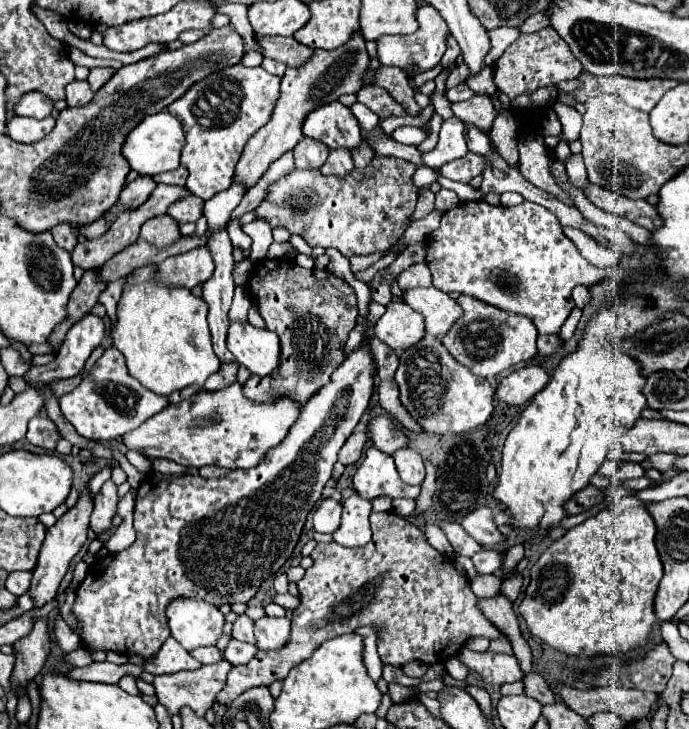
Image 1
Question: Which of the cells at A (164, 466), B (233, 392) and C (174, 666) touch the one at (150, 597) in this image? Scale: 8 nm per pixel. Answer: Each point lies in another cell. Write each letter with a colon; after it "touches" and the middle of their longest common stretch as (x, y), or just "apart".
A: touches (167, 473)
B: touches (274, 446)
C: touches (159, 649)

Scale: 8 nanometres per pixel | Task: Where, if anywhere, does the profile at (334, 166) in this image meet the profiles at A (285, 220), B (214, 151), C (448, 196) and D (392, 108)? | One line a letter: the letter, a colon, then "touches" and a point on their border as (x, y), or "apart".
A: touches (336, 175)
B: apart
C: apart
D: apart

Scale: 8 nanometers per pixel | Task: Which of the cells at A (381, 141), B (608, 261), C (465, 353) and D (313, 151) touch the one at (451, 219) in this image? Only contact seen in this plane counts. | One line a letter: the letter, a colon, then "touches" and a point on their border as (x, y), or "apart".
A: apart
B: touches (580, 253)
C: touches (503, 309)
D: apart

